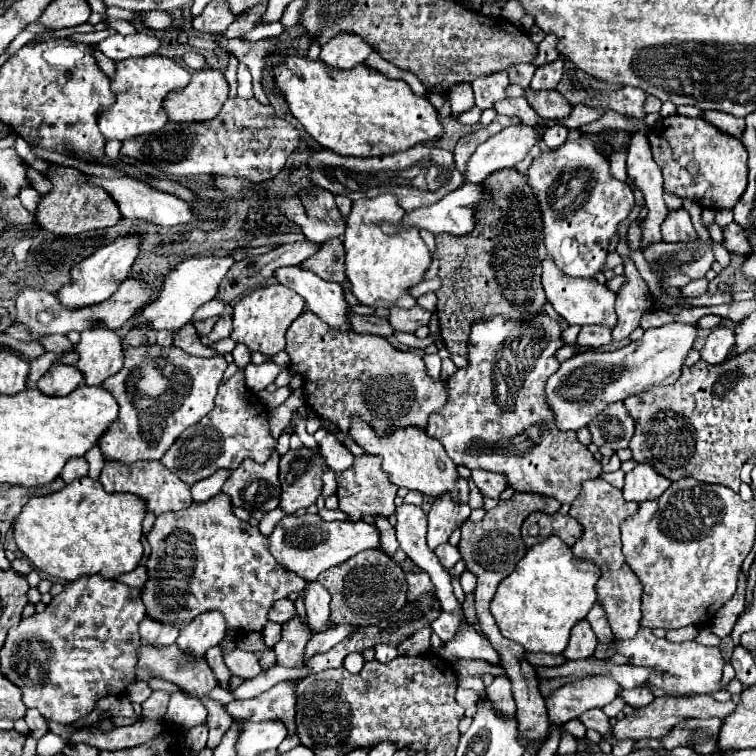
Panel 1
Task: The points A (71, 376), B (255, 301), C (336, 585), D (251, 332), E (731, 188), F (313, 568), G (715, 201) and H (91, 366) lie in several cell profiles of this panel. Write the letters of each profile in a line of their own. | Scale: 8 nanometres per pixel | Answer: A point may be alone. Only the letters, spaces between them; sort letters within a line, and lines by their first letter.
A
B D
C
E G
F
H

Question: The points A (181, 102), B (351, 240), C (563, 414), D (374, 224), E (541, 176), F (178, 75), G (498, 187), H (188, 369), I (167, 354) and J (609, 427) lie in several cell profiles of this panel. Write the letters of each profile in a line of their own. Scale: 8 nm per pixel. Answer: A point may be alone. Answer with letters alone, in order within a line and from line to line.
A
B D
C
E
F
G
H I
J

